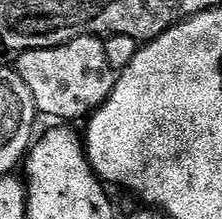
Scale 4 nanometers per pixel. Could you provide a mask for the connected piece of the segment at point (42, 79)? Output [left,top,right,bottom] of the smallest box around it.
[16,37,116,123]

